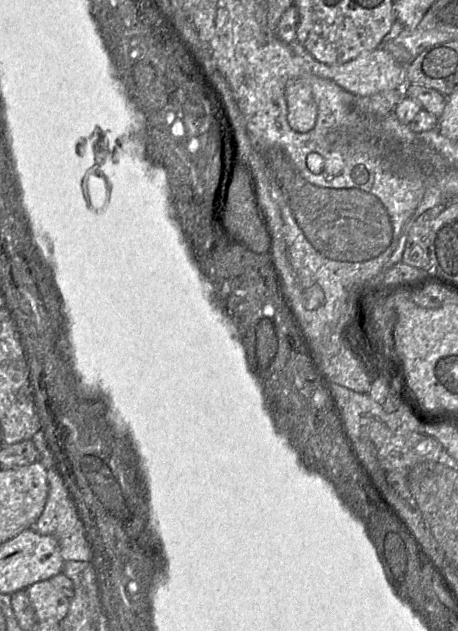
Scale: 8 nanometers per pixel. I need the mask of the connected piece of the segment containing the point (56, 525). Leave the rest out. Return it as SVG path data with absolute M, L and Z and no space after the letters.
M41 430L35 433L32 442L38 453L38 461L46 469L48 480L46 504L42 514L32 525L32 529L38 534L53 536L58 542L60 553L64 561L89 561L90 550L84 526L77 514L77 510L67 489L53 467L52 456Z

